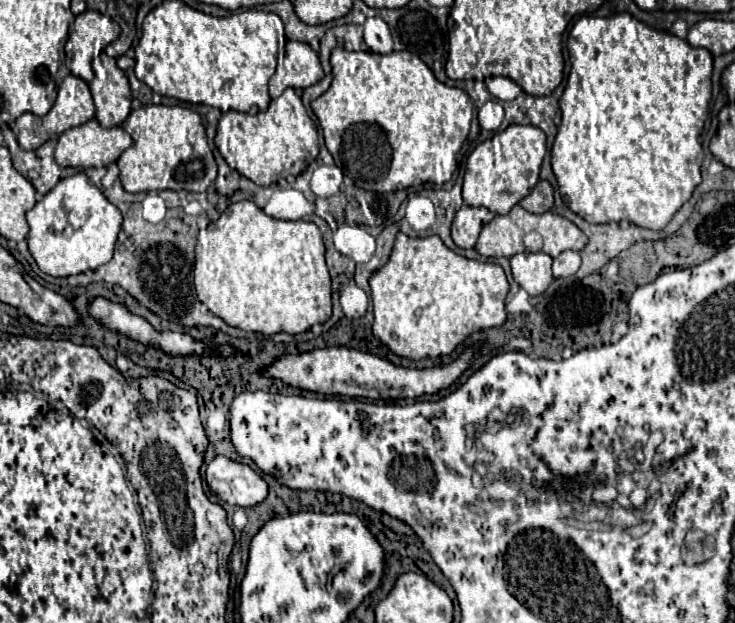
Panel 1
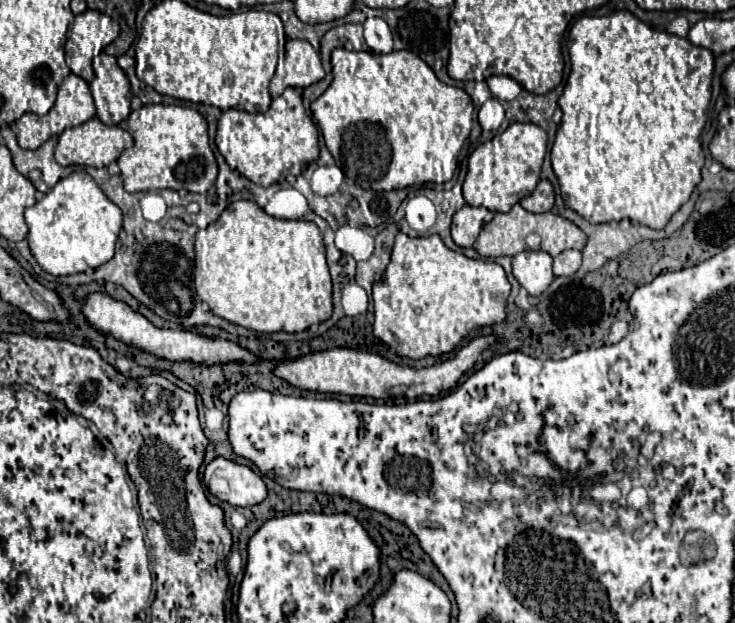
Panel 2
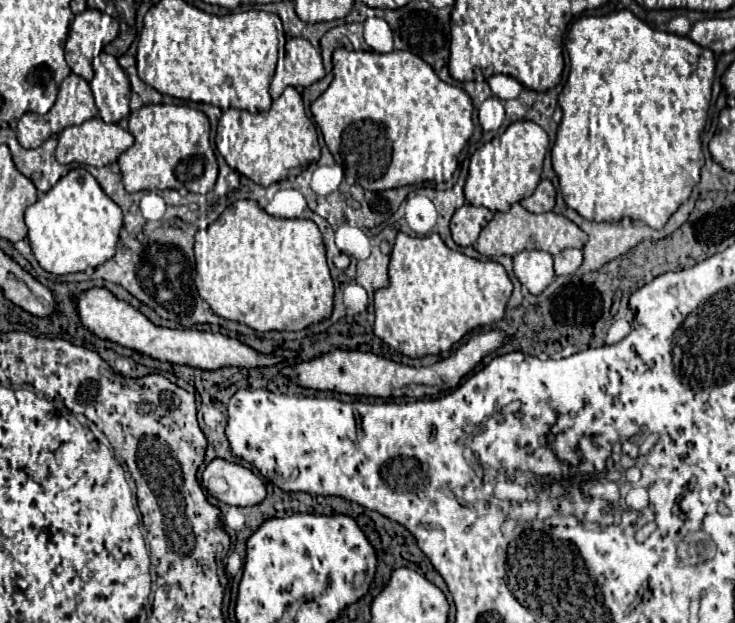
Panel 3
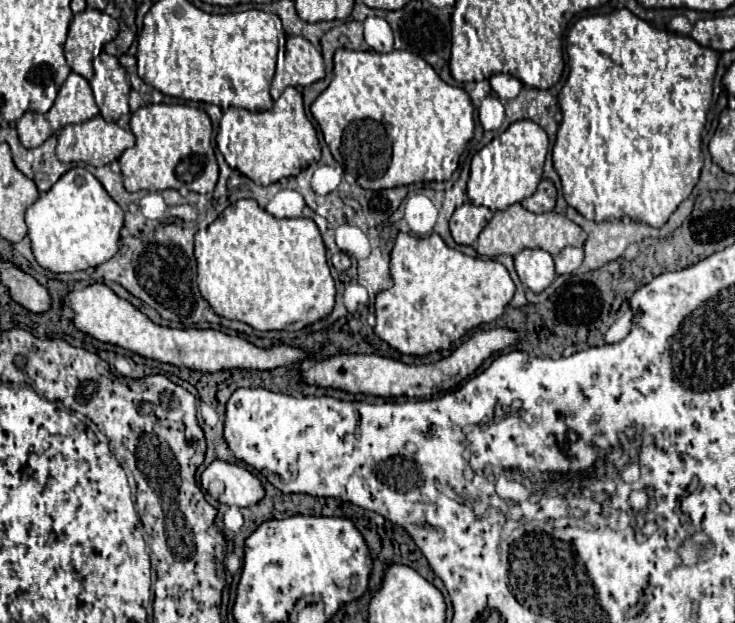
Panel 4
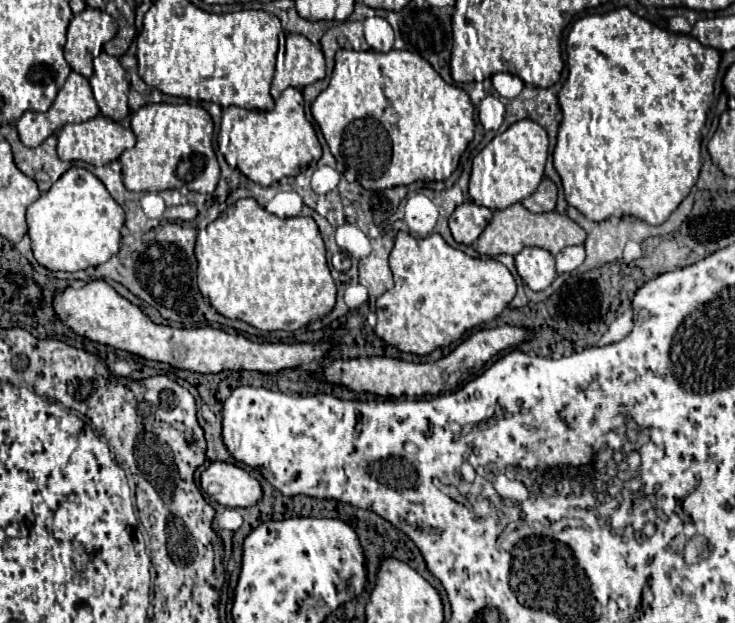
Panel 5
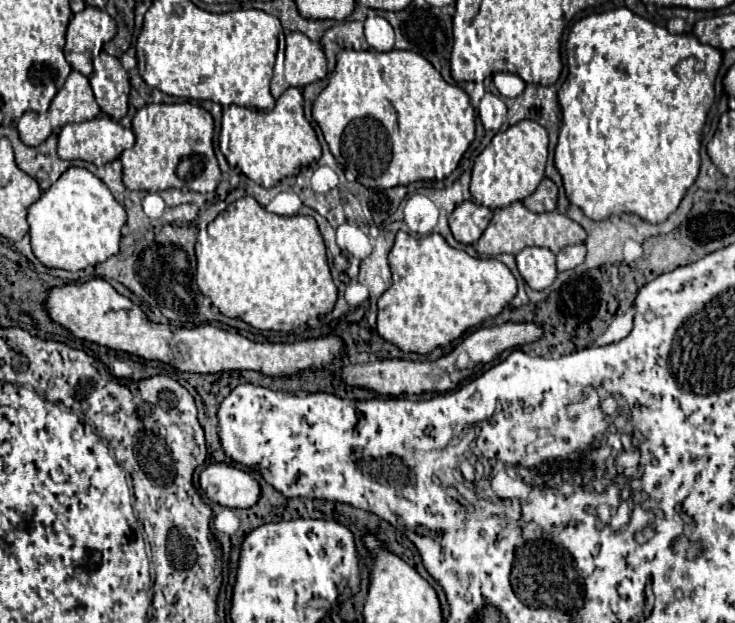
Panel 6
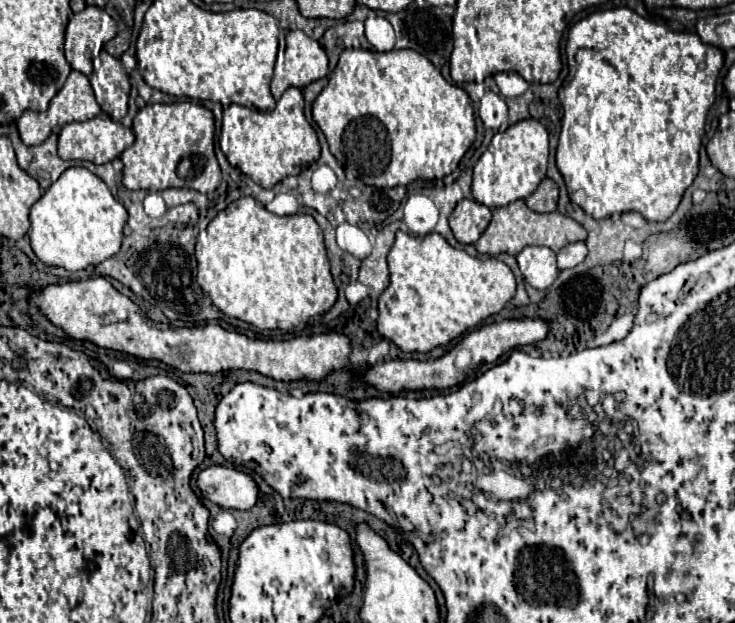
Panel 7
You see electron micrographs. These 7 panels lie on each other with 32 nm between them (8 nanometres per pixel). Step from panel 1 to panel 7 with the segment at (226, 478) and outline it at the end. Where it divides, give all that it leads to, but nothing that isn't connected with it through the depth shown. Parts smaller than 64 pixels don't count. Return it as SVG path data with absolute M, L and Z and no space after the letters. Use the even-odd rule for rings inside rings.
M208 466L198 476L200 492L228 510L250 510L258 500L256 482L242 470L230 466Z

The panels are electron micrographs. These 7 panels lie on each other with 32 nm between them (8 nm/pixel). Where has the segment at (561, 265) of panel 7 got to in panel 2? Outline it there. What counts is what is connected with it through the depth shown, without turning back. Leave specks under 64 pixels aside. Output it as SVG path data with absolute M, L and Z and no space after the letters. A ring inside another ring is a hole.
M564 250L554 258L554 276L572 276L582 264L578 250Z

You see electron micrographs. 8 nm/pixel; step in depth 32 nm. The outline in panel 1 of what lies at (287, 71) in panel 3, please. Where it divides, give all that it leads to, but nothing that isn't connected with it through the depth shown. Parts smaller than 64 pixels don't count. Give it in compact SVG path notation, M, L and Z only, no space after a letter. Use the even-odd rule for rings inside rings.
M304 42L284 46L284 62L270 78L270 98L278 98L286 88L308 88L324 78L318 54Z

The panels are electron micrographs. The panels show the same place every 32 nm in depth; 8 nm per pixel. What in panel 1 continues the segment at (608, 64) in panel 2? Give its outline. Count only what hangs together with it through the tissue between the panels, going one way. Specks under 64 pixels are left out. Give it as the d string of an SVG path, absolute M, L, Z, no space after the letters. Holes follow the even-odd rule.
M616 14L608 18L598 16L582 16L568 34L568 54L570 54L570 76L564 88L564 94L560 98L560 110L562 110L562 122L558 126L558 134L552 146L552 170L558 180L560 196L568 204L568 208L582 216L590 224L606 224L606 222L620 222L628 220L630 224L650 228L650 230L664 230L666 224L672 220L672 216L682 208L684 202L690 200L694 188L700 184L700 166L704 160L702 146L700 146L700 132L704 128L704 120L708 116L708 104L712 96L710 88L710 76L712 76L712 54L704 48L692 48L686 40L668 34L658 32L642 24L630 14Z

